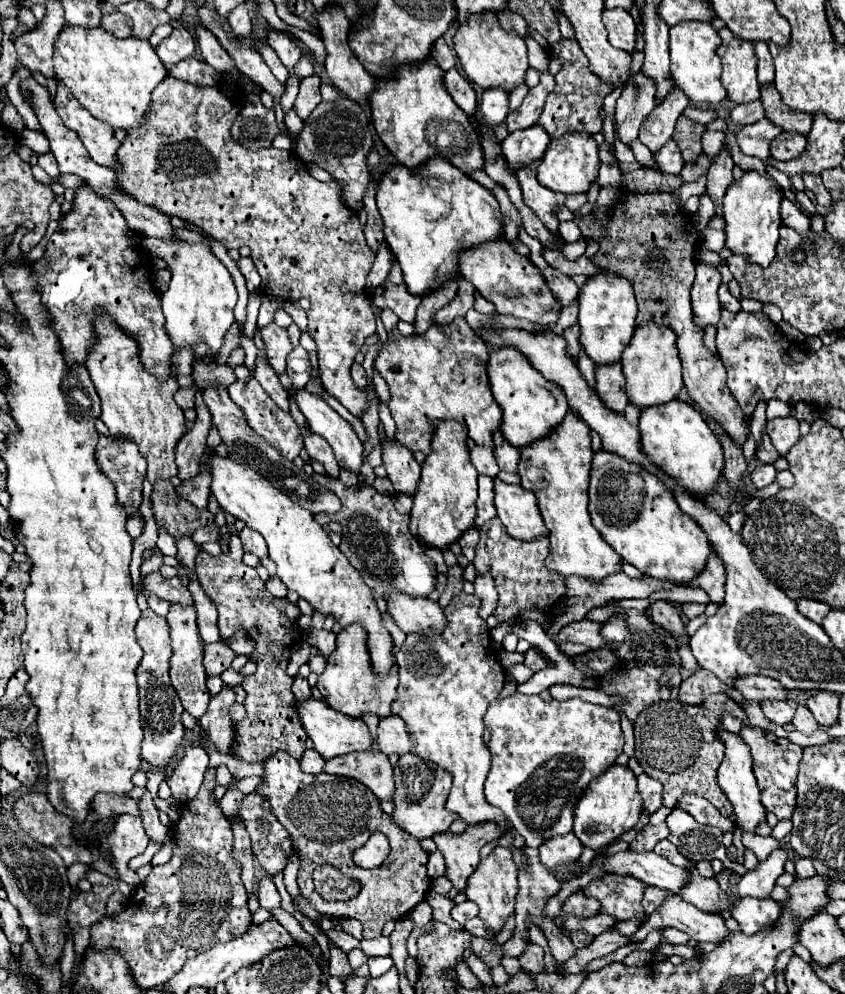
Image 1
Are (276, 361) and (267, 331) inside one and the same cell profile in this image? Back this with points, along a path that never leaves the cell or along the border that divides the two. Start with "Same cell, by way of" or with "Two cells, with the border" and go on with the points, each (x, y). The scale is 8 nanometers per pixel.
Same cell, by way of (279, 359)

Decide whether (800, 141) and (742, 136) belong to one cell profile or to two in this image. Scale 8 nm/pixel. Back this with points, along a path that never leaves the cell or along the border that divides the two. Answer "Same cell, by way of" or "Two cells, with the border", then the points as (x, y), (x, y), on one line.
Two cells, with the border (770, 157), (771, 142), (777, 136), (779, 136), (779, 134), (781, 134), (781, 131)

